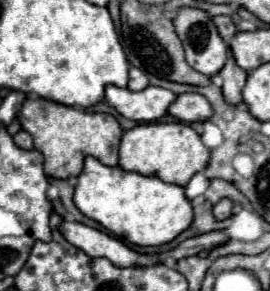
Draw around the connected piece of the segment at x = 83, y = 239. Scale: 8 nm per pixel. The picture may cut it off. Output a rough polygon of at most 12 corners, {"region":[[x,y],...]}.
{"region":[[64,220],[62,236],[92,258],[120,268],[154,264],[122,240]]}

